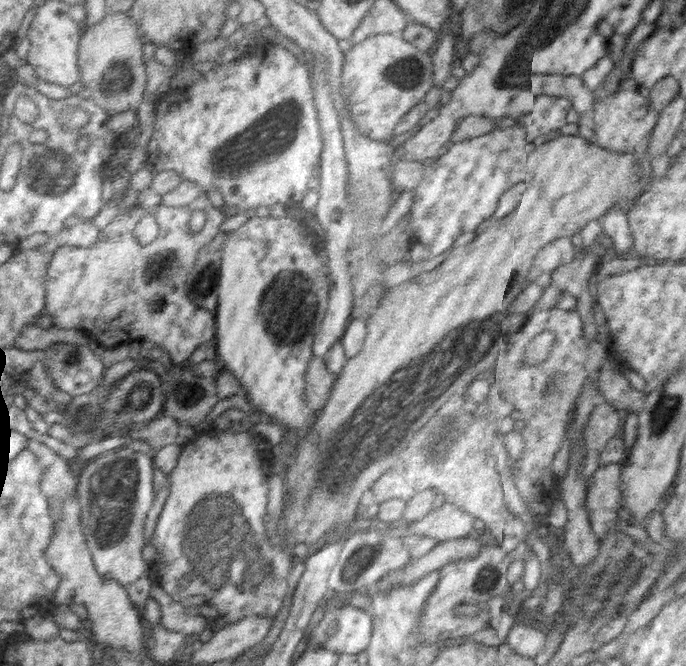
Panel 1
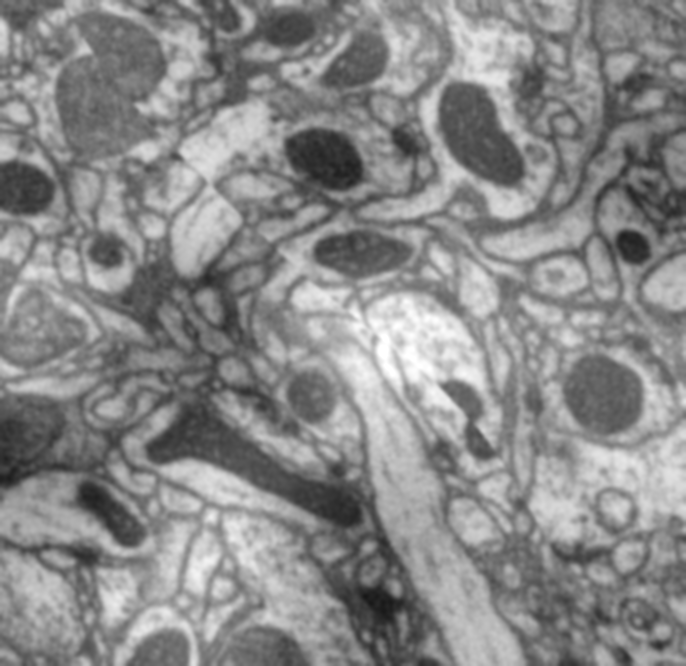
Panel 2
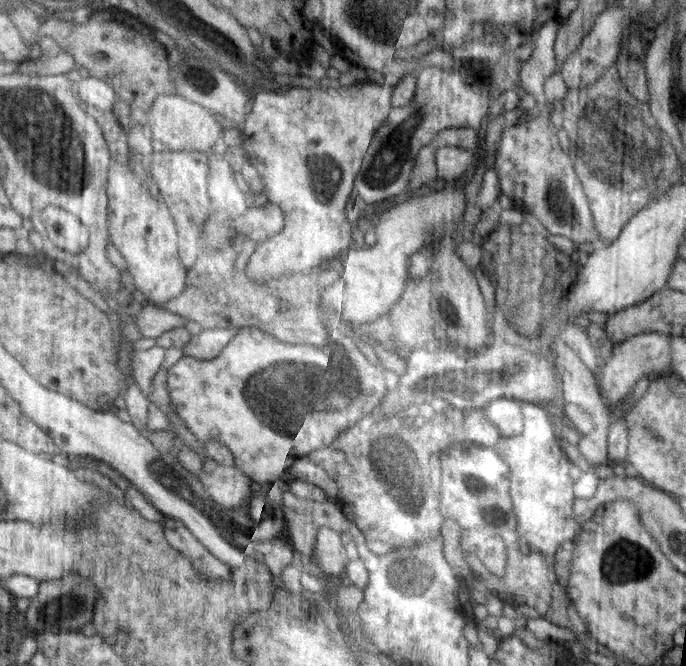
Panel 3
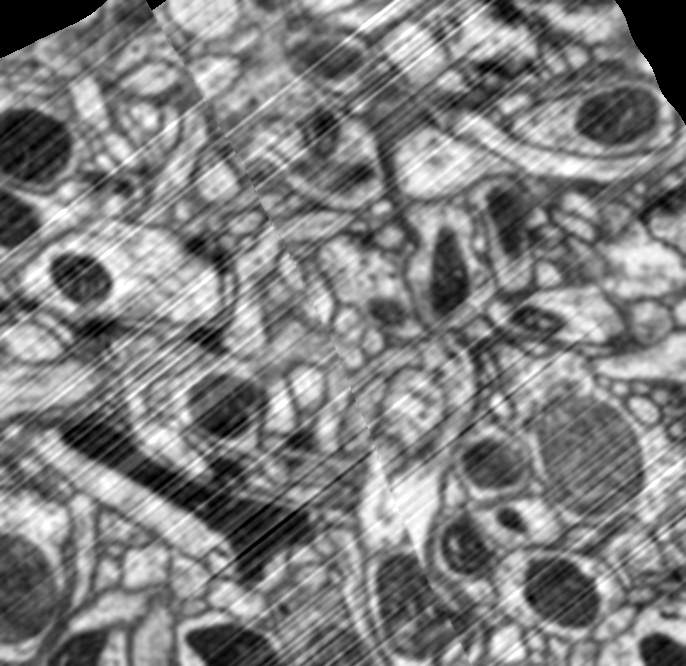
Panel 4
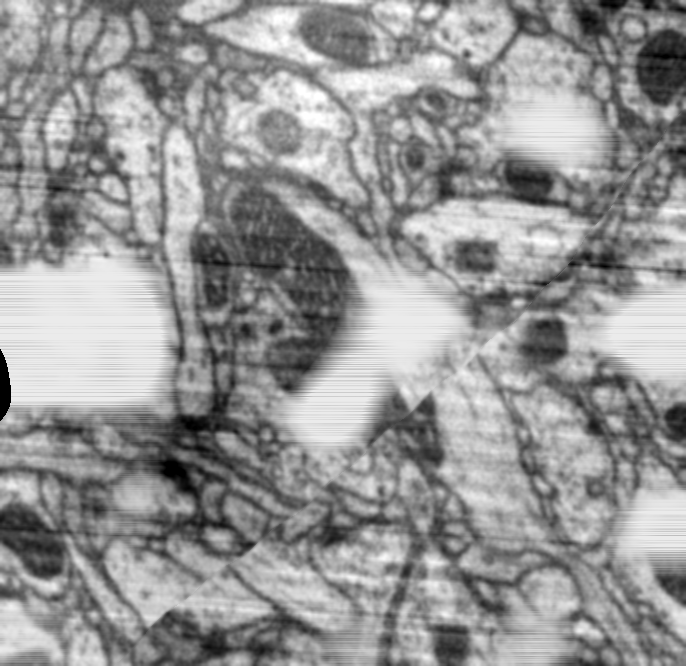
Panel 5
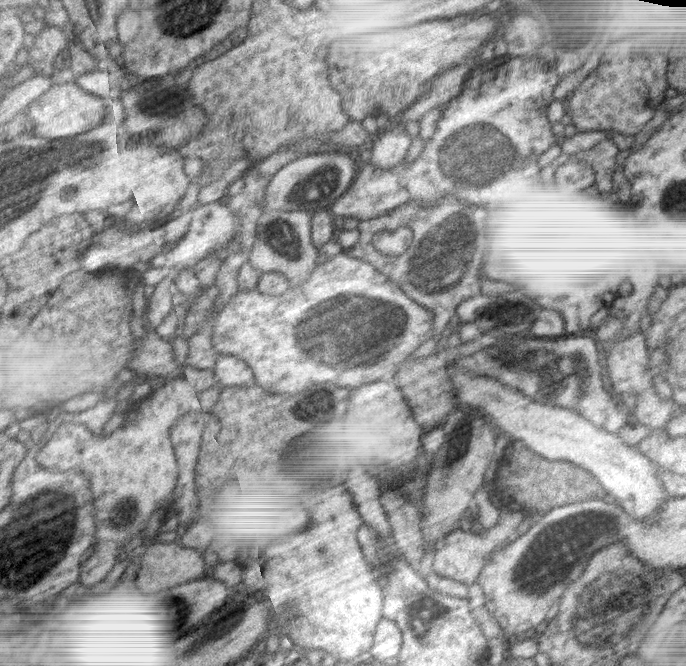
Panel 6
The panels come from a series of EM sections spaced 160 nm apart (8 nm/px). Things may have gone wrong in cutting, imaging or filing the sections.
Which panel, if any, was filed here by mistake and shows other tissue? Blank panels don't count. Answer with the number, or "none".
none

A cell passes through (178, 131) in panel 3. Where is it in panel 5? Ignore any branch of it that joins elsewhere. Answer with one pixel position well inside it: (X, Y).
(551, 590)

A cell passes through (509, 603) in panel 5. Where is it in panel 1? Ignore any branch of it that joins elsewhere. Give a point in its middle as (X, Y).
(671, 117)

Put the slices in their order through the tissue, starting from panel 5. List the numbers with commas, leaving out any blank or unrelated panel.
5, 1, 2, 4, 6, 3

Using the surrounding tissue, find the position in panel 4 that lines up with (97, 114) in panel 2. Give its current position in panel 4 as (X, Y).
(586, 489)

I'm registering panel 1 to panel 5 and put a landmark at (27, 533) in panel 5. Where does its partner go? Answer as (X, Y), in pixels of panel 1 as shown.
(675, 629)

